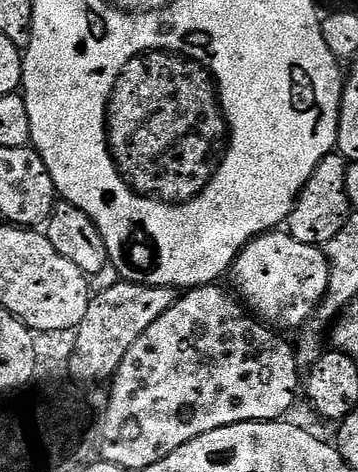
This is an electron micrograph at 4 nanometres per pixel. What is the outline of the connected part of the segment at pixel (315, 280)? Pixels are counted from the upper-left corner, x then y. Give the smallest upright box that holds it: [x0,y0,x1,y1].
[232,231,330,331]

